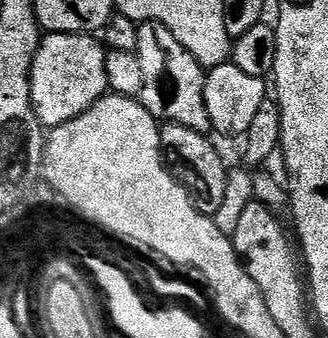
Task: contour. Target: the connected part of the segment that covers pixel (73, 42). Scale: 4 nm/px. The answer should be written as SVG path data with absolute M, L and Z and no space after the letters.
M53 32L42 37L31 67L31 101L44 129L50 130L77 118L103 97L108 91L106 57L104 45L91 34Z

